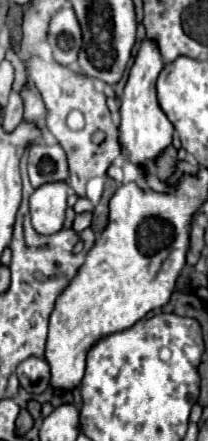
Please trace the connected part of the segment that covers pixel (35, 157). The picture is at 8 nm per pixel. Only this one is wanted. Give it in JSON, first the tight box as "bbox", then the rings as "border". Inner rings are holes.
{"bbox":[29,144,69,188],"border":[[[33,144],[29,150],[29,180],[33,188],[47,182],[65,182],[69,178],[65,150],[59,144]]]}

